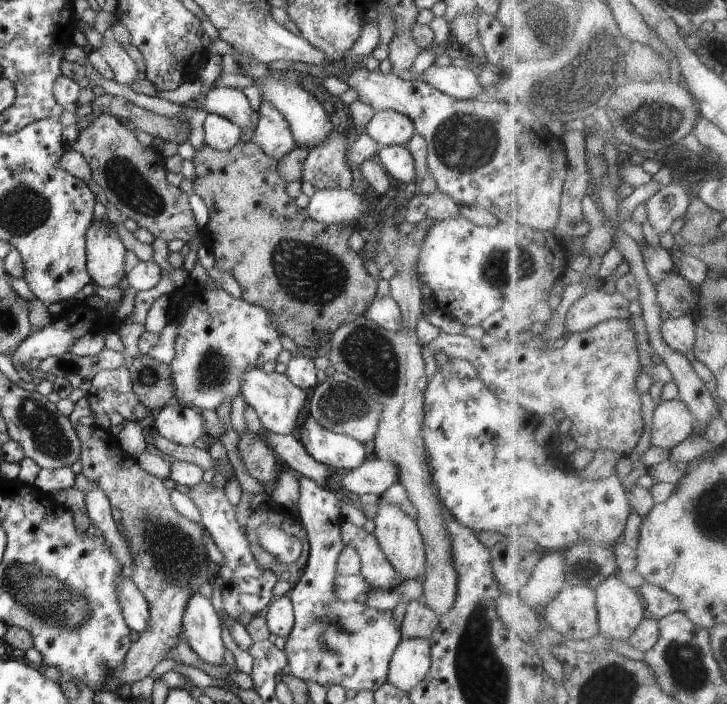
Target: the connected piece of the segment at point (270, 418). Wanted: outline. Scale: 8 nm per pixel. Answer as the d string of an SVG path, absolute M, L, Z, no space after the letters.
M248 368L242 380L240 395L251 406L260 418L261 427L280 435L292 435L298 427L298 415L306 402L307 395L298 386L294 386L285 374L276 372L266 374L263 368Z

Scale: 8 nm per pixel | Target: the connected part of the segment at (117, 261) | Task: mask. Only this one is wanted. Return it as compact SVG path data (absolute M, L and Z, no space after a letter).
M94 219L86 232L86 267L91 282L104 288L118 286L126 276L127 252L112 224Z

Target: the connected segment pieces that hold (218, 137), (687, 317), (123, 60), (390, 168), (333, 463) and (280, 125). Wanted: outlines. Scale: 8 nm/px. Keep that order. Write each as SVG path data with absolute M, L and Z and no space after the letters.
M209 113L203 123L206 145L218 151L231 150L243 135L242 130L226 118Z
M690 310L680 318L670 318L664 322L665 340L682 354L695 351L697 342L697 319Z
M102 35L102 44L98 51L104 60L108 62L112 72L114 72L114 81L122 86L131 86L136 83L139 79L145 78L142 73L140 73L138 66L135 62L128 56L124 48L120 46L120 43L116 42L114 38L104 37Z
M406 145L381 146L375 159L394 180L404 184L416 181L416 166Z
M312 417L300 428L300 442L316 462L334 469L356 469L368 457L365 444L350 436L326 430Z
M262 101L254 136L257 146L277 162L297 148L289 123L270 102Z

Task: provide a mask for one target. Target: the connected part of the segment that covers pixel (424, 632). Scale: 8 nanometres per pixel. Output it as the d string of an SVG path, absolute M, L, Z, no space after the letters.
M418 599L412 600L407 605L400 629L402 639L422 638L422 640L430 640L430 636L436 632L439 624L436 612L428 606L420 604Z

